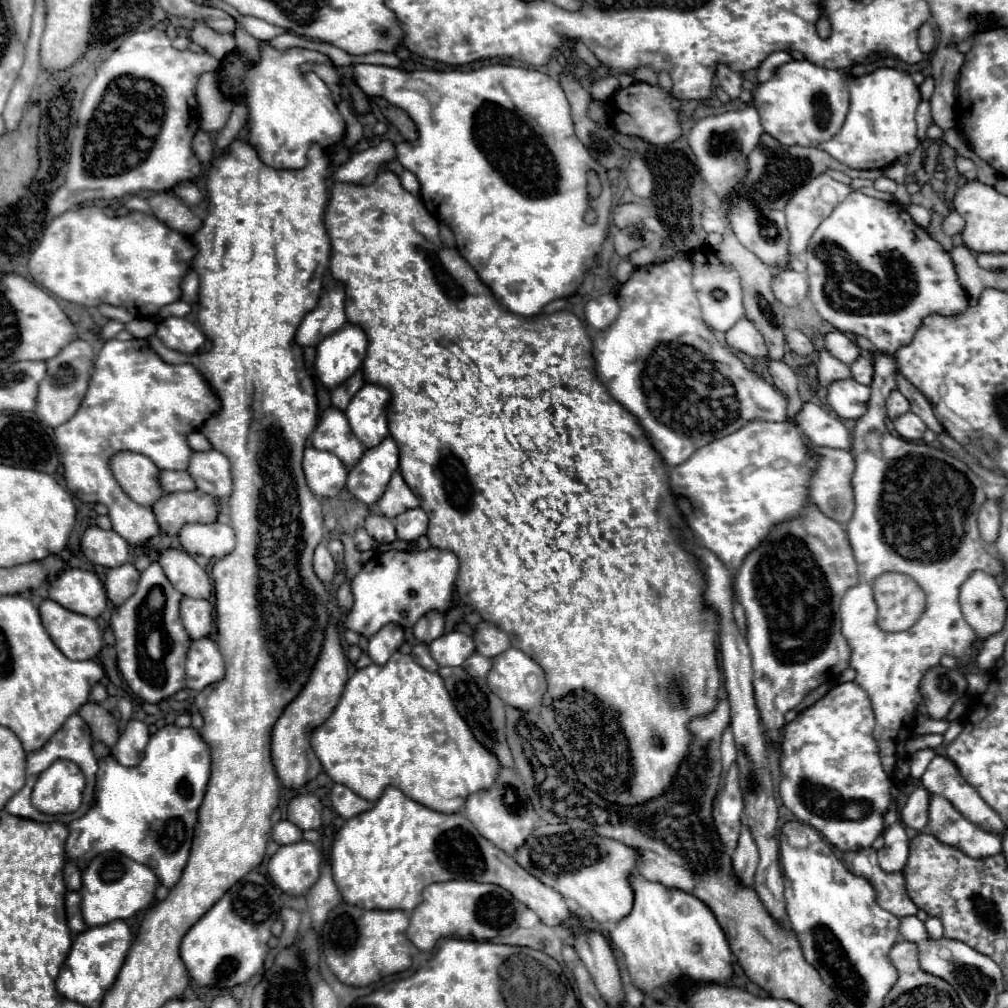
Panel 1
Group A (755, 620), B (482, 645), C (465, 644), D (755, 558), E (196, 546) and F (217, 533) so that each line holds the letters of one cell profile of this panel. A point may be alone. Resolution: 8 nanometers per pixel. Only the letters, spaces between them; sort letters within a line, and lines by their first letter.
A D
B
C
E F

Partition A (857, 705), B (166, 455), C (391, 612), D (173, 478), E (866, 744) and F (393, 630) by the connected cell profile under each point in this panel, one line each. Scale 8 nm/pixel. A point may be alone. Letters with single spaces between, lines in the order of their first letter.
A E
B
C
D
F

